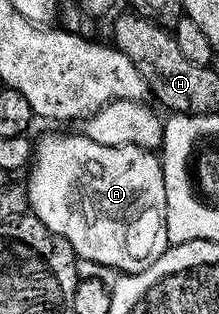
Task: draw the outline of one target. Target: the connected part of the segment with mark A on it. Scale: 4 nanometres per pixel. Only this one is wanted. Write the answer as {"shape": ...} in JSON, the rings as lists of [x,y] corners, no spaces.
{"shape":[[[83,133],[77,135],[45,135],[41,140],[36,140],[35,150],[28,164],[29,183],[24,184],[25,195],[29,198],[29,211],[36,215],[37,220],[49,230],[52,235],[63,237],[71,245],[74,256],[77,259],[97,262],[101,266],[112,268],[117,273],[132,273],[147,269],[147,265],[155,265],[159,257],[169,248],[170,241],[167,237],[167,225],[165,224],[165,182],[163,181],[163,169],[160,158],[154,152],[144,151],[135,145],[99,145],[99,141],[91,141]]]}

